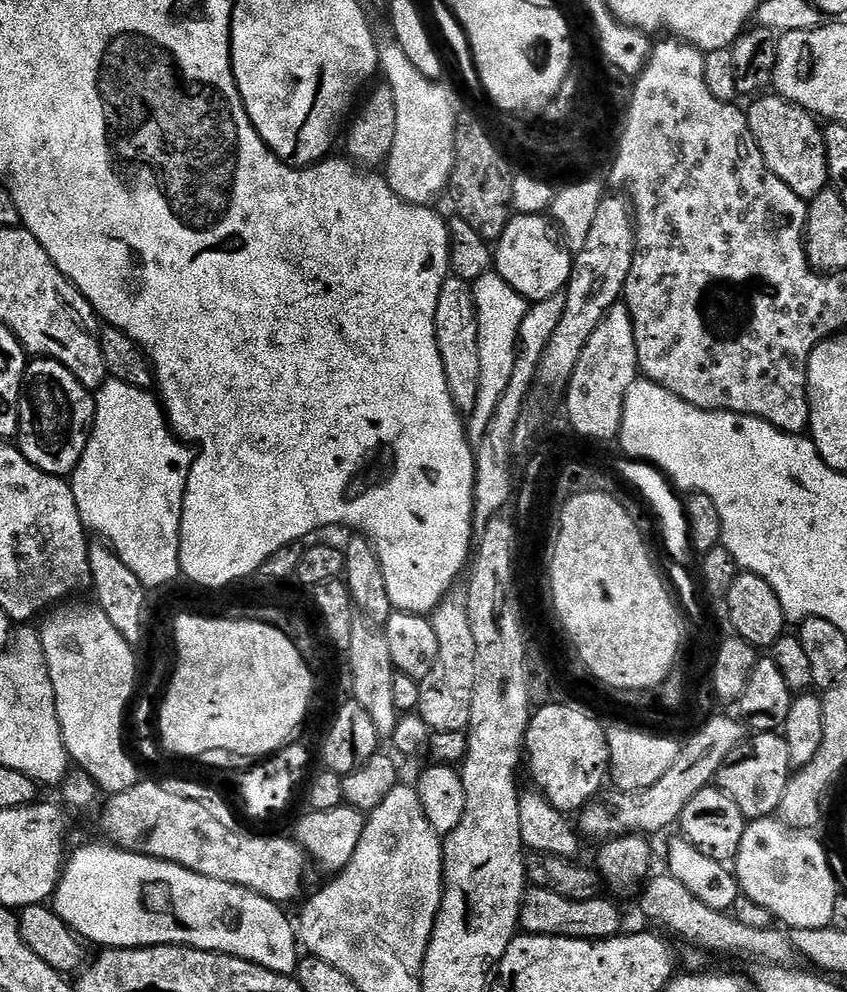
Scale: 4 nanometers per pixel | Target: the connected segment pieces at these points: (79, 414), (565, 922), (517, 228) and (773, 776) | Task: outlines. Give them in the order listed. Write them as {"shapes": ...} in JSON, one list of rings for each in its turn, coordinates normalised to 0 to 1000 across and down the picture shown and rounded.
{"shapes":[[[[38,361],[32,364],[28,372],[28,388],[24,394],[24,434],[21,451],[31,463],[46,476],[72,482],[84,481],[85,475],[92,470],[97,458],[104,449],[104,438],[113,420],[112,398],[78,369],[67,363]]],[[[625,894],[619,905],[619,913],[614,917],[614,935],[626,944],[718,948],[723,944],[733,943],[734,935],[732,935],[732,915],[727,912],[731,910],[723,905],[713,906],[712,902],[706,902],[699,907],[682,909],[664,905],[664,901],[654,901],[651,897]]],[[[606,217],[597,232],[583,246],[583,273],[590,277],[612,296],[627,304],[649,300],[667,293],[671,281],[675,279],[678,258],[662,239],[662,233],[646,217]]],[[[920,737],[894,738],[884,741],[878,749],[861,760],[844,789],[857,801],[867,804],[880,828],[904,827],[920,820],[923,800],[928,800],[930,785],[935,783],[936,777],[924,741]]]]}

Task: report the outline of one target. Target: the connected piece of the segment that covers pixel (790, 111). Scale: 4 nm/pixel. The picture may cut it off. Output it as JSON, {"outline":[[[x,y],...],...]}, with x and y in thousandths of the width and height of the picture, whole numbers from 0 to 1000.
{"outline":[[[915,95],[898,96],[884,105],[888,106],[882,106],[881,116],[885,135],[895,151],[900,151],[904,167],[909,167],[909,171],[919,175],[919,179],[923,179],[923,183],[928,183],[937,196],[942,196],[950,204],[959,203],[980,185],[973,135],[965,118]]]}

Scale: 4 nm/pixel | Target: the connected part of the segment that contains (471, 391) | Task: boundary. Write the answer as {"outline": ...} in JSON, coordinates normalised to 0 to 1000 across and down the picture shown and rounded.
{"outline":[[[537,280],[524,283],[517,296],[517,313],[512,317],[512,329],[517,341],[517,353],[522,357],[522,373],[527,373],[527,385],[531,389],[531,401],[536,401],[536,409],[543,416],[555,417],[564,405],[564,384],[569,382],[569,364],[564,362],[564,321],[557,286],[554,283]]]}

